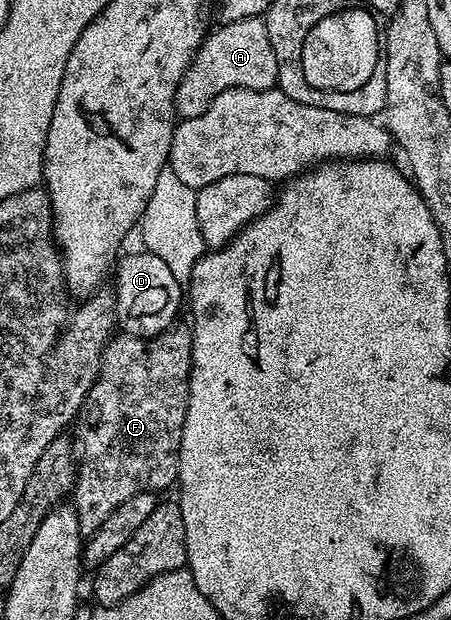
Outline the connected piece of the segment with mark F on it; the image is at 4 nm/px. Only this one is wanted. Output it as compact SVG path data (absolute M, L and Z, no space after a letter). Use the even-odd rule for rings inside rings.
M187 325L170 327L151 339L119 333L107 344L99 375L91 387L91 394L83 402L83 410L77 416L77 447L81 458L77 463L73 506L79 532L84 537L97 533L97 529L101 529L101 521L105 521L105 517L109 517L109 513L113 513L121 501L129 501L129 497L137 497L137 493L163 493L166 487L176 486L181 433L189 405L192 349L191 327Z

